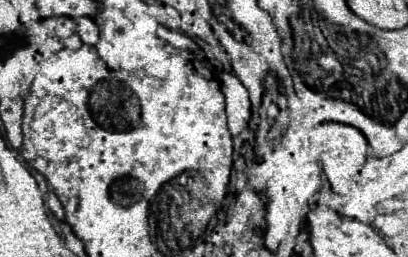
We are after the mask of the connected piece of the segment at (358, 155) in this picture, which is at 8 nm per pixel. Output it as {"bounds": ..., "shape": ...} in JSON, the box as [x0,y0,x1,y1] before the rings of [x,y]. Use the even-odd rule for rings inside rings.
{"bounds":[311,122,369,196],"shape":[[[331,122],[331,124],[321,124],[321,126],[313,128],[311,142],[313,142],[313,148],[319,150],[319,156],[321,156],[319,166],[321,166],[321,172],[325,174],[331,190],[339,196],[347,196],[353,186],[353,178],[361,172],[369,158],[369,146],[365,142],[365,136],[361,136],[361,132],[357,132],[357,128]]]}

